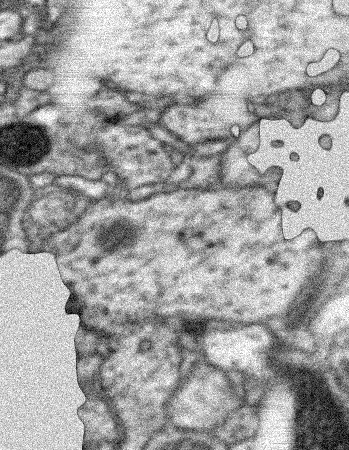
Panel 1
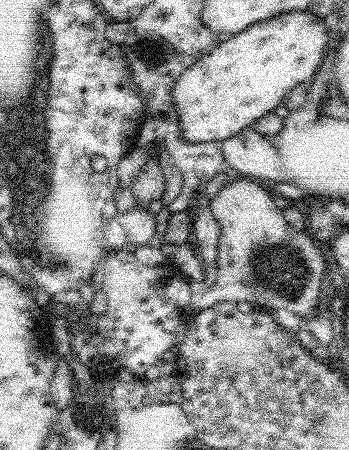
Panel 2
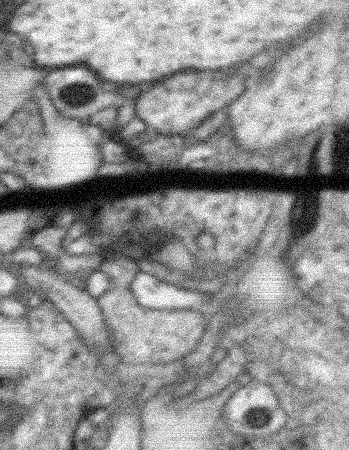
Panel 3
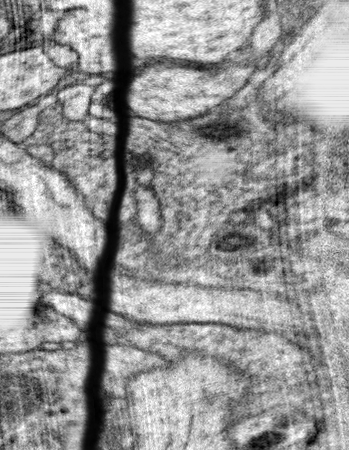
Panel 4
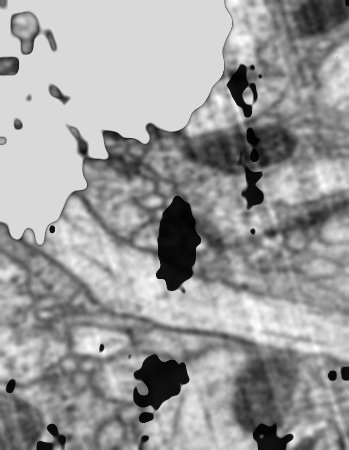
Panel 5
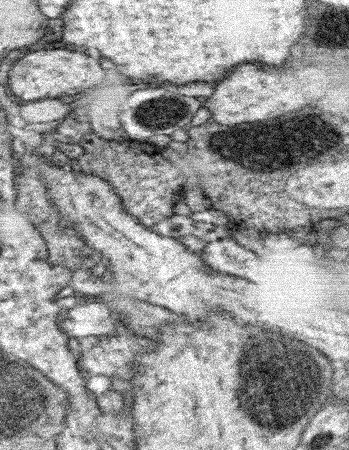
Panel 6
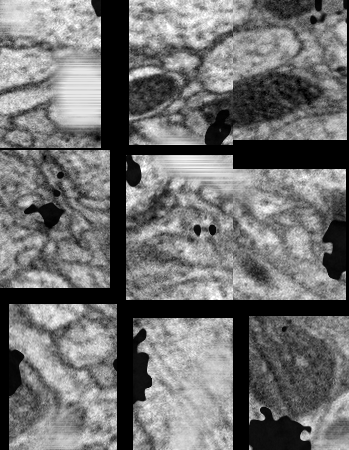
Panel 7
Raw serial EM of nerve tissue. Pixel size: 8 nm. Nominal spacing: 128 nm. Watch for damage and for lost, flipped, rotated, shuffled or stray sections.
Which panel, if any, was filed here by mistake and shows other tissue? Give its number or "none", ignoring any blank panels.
2

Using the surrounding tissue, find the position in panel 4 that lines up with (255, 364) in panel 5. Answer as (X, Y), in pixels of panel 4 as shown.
(214, 348)

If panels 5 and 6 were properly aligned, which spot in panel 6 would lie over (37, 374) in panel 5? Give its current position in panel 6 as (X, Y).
(48, 355)

